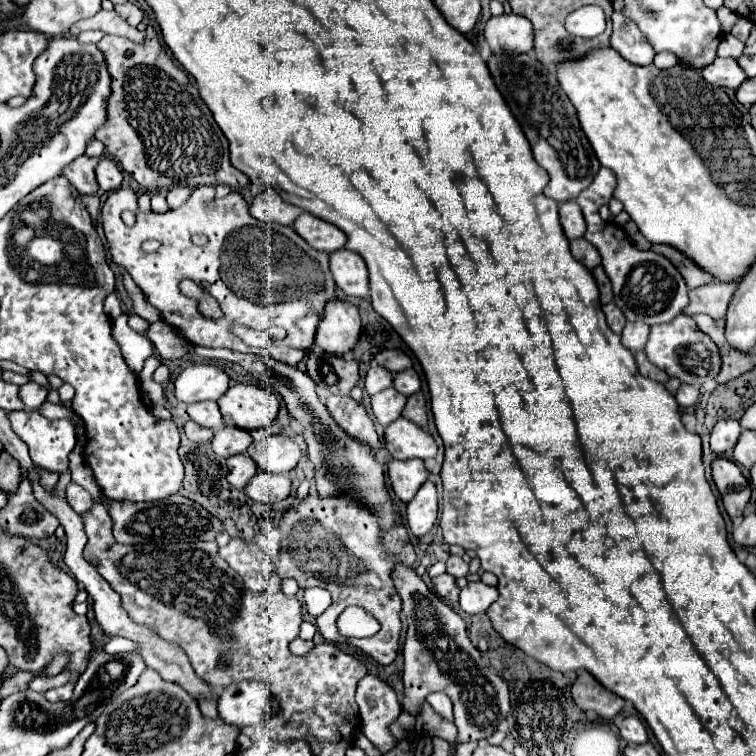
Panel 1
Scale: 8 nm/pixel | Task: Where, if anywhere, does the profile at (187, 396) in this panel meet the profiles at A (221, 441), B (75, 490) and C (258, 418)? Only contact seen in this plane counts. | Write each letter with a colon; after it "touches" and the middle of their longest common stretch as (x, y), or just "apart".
A: apart
B: apart
C: touches (222, 394)

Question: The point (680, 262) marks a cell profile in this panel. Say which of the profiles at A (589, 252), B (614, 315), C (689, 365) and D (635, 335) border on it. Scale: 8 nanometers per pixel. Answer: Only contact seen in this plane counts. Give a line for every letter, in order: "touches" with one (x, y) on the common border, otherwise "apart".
A: apart
B: apart
C: apart
D: apart

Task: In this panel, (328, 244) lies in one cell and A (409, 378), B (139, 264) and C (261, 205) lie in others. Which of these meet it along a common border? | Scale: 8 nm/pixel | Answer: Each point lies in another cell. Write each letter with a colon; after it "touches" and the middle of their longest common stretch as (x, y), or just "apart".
A: apart
B: touches (308, 243)
C: touches (297, 217)

